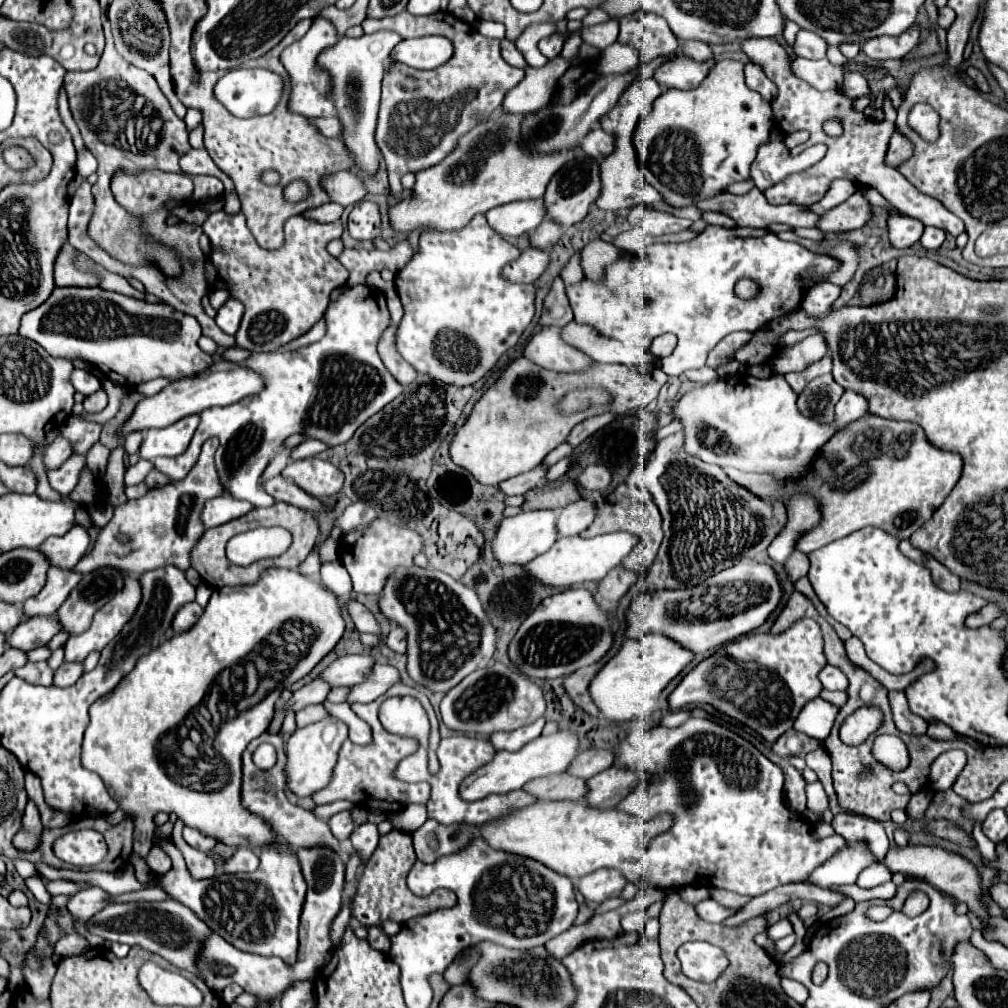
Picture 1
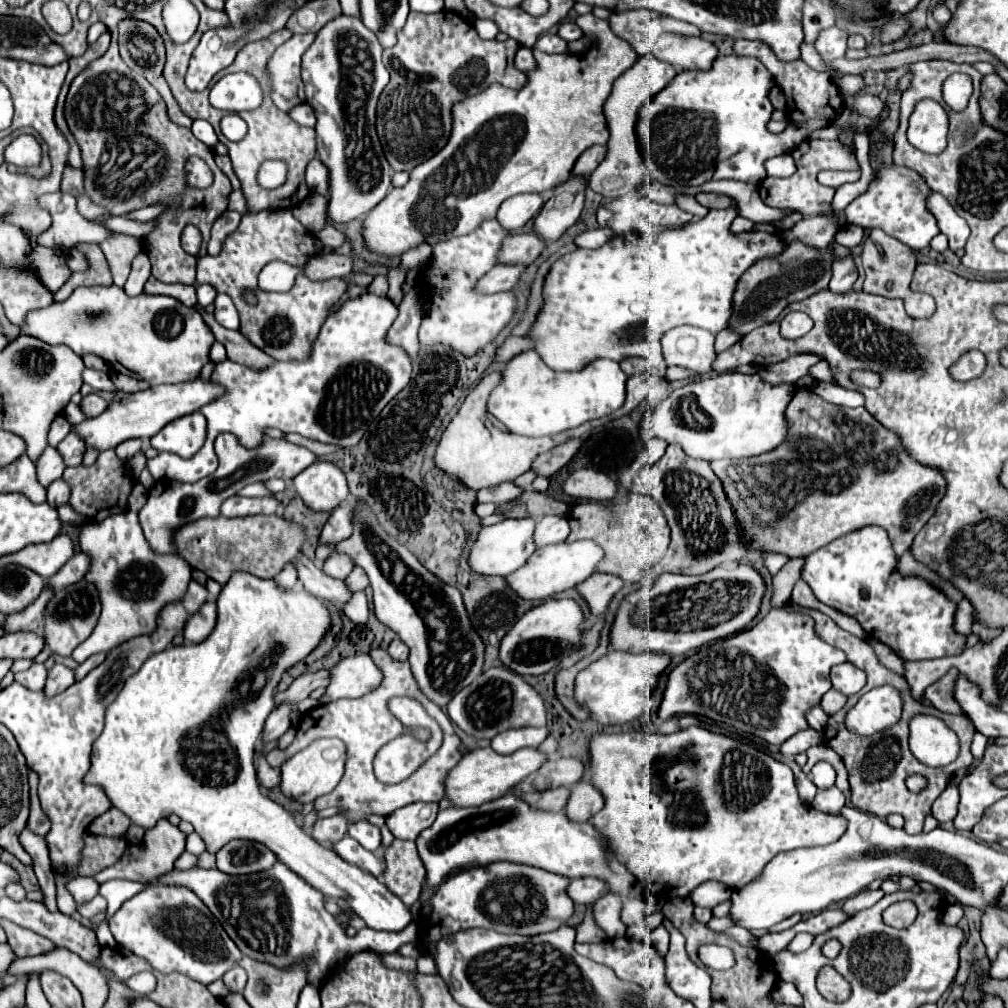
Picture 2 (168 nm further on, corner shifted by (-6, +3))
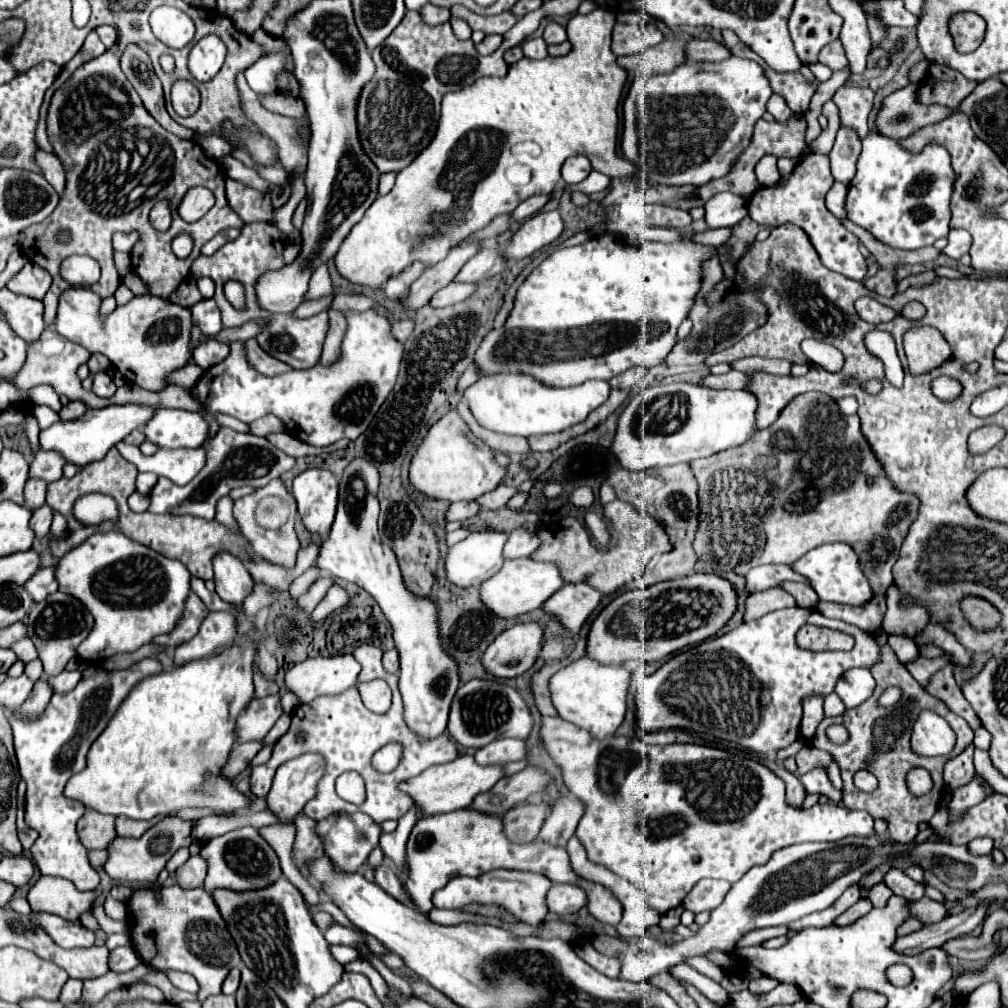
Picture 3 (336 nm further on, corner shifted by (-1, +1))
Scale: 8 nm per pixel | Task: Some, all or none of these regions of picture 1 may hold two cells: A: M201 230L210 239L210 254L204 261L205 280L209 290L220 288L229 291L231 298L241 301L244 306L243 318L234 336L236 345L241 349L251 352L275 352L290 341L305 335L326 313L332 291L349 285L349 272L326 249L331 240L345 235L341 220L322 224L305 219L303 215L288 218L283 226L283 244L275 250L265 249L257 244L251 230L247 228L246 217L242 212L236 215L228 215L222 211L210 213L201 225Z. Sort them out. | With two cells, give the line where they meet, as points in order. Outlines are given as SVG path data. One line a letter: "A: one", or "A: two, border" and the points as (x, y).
A: one

